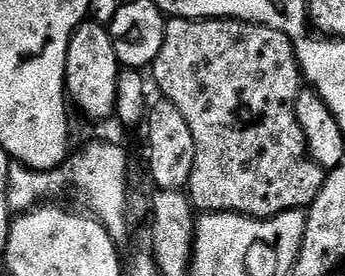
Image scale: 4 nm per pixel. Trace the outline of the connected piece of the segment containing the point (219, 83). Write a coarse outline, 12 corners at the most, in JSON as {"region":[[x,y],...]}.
{"region":[[172,17],[152,66],[203,214],[305,210],[294,42]]}

